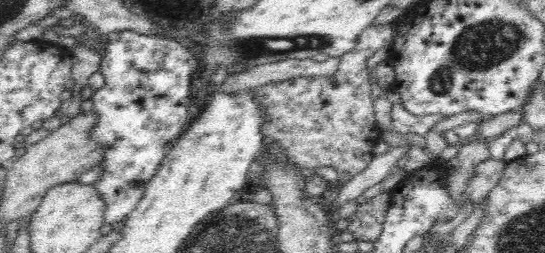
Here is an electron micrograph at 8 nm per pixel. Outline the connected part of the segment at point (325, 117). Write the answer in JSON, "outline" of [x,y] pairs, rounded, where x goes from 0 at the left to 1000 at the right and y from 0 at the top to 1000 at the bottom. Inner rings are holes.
{"outline":[[[683,95],[673,107],[657,146],[653,186],[622,225],[611,300],[541,304],[461,352],[481,427],[483,561],[510,569],[510,585],[521,593],[521,632],[536,664],[554,672],[611,660],[620,680],[620,731],[607,747],[631,735],[650,692],[668,676],[684,628],[683,589],[695,565],[701,522],[686,466],[686,419],[679,387],[681,324],[675,304],[683,285],[675,273],[675,233],[697,186],[716,186],[725,130],[719,95]]]}

